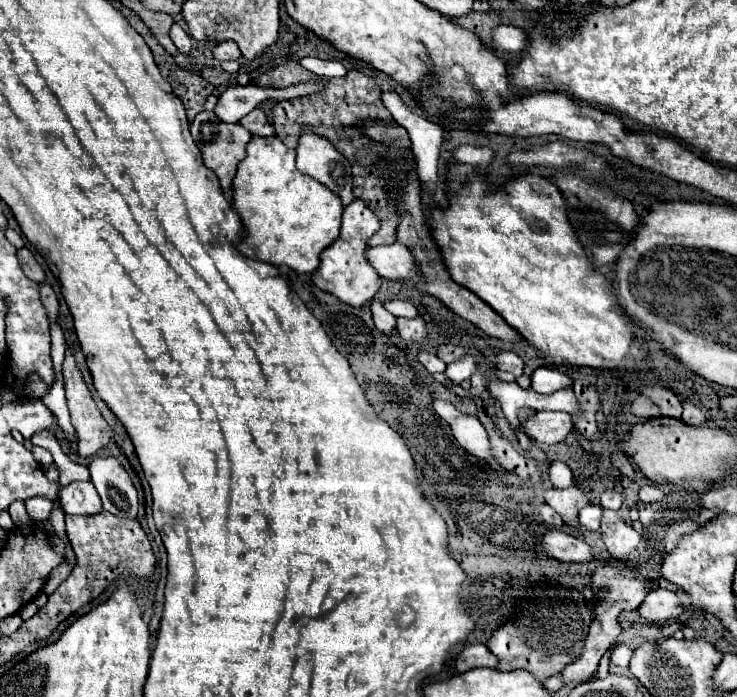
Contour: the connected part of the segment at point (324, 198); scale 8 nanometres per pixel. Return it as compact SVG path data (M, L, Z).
M252 136L246 148L246 158L238 164L238 172L232 182L232 210L240 216L246 232L246 236L236 244L236 248L244 256L270 262L274 266L286 264L296 272L312 274L320 264L320 252L326 246L330 246L340 234L344 206L340 204L340 198L334 196L334 192L330 192L310 176L298 172L296 152L292 148L286 148L276 136L270 138Z

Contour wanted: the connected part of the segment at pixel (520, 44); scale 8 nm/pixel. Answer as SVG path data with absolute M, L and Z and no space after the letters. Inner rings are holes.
M498 26L492 48L498 52L522 52L528 46L528 34L518 26Z

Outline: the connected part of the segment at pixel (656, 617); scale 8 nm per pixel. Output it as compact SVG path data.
M654 588L648 592L646 600L640 604L638 614L646 618L650 624L666 624L676 620L684 612L684 606L676 592L668 588Z

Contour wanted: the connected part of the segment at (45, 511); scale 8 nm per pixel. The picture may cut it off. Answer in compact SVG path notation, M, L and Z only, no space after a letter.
M34 496L34 498L28 498L26 502L26 510L31 518L37 518L37 520L43 521L48 519L50 512L52 512L52 500L44 498L44 496Z

